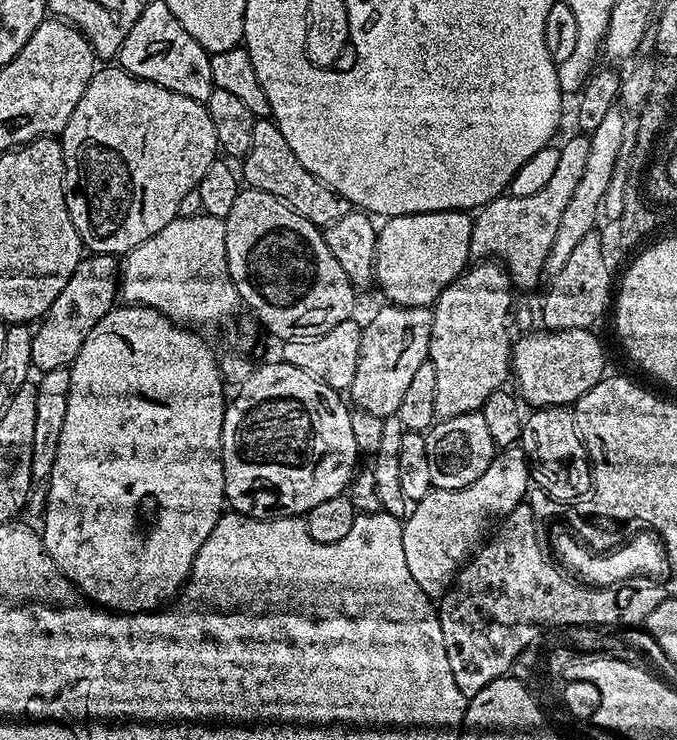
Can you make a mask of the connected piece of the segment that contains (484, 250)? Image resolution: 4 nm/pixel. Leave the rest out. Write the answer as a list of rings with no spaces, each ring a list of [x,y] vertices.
[[[584,134],[575,135],[570,137],[565,144],[559,145],[558,166],[554,169],[550,182],[546,182],[546,186],[542,186],[538,194],[526,194],[525,196],[505,194],[494,198],[475,213],[470,234],[470,257],[476,262],[483,261],[485,258],[495,258],[507,270],[513,289],[532,288],[539,282],[540,276],[545,275],[547,254],[550,253],[550,248],[554,243],[558,226],[561,225],[562,214],[565,213],[566,206],[569,205],[570,198],[573,197],[574,190],[578,187],[579,179],[582,178],[583,168],[586,166],[589,137]]]

